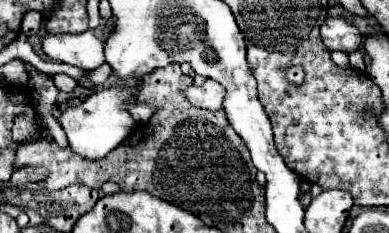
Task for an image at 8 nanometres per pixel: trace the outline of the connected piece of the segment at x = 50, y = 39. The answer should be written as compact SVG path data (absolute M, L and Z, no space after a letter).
M92 29L78 35L46 35L42 37L42 51L52 61L92 71L104 63L104 41L108 35L110 29L106 29L104 39L98 39Z

